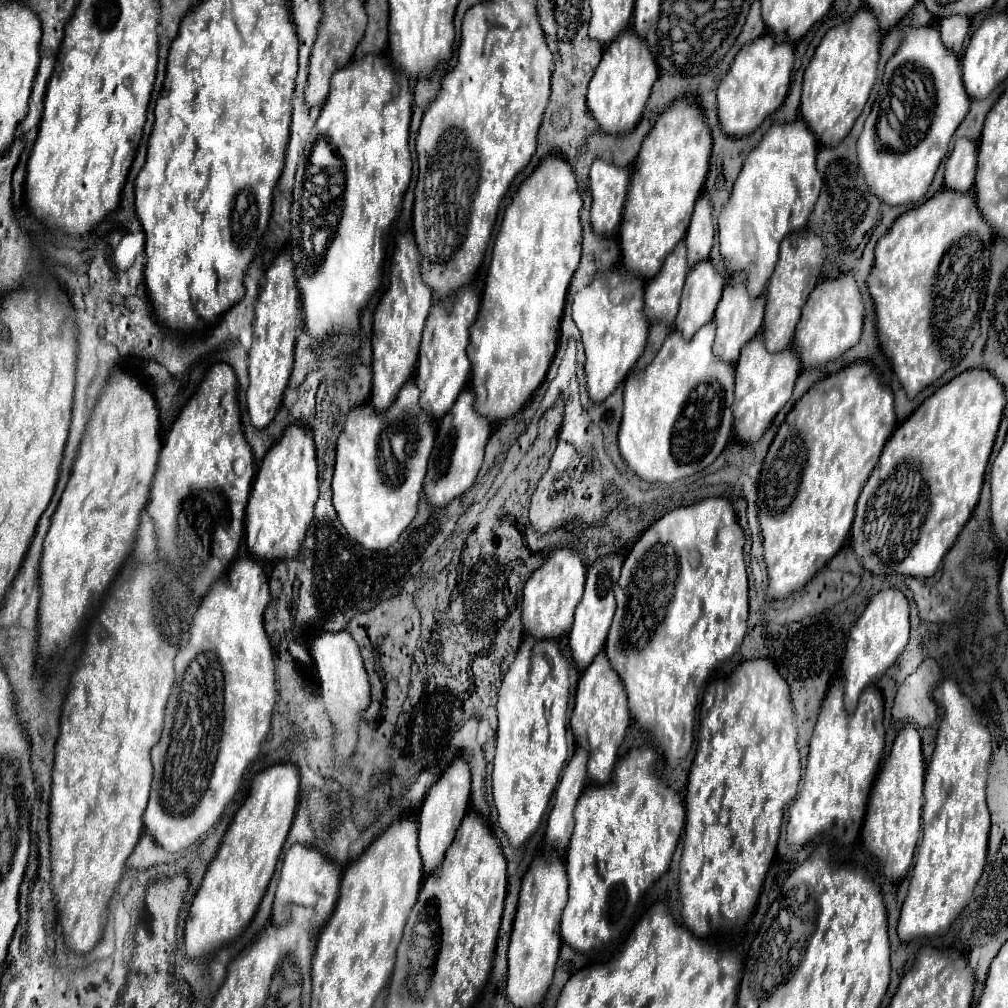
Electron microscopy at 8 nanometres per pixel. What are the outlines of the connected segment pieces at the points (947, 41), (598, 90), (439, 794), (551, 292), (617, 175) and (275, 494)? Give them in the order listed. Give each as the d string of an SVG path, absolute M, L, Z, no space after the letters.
M954 14L954 16L944 18L940 22L940 32L942 32L944 46L948 46L948 50L960 54L962 46L964 46L964 40L966 40L966 34L968 34L968 28L970 28L968 16Z
M632 30L620 32L602 54L602 60L590 80L588 86L588 110L592 112L594 120L598 122L598 128L606 134L624 134L630 132L646 106L646 100L650 96L652 84L658 78L658 66L648 50L648 44L644 38L634 34Z
M458 756L448 764L448 768L438 778L438 782L432 784L420 808L418 848L426 874L430 874L432 870L436 870L436 866L440 866L440 858L444 858L444 850L448 850L448 846L452 844L454 832L468 810L468 800L470 800L470 762L466 756Z
M550 154L540 162L534 174L522 182L504 210L500 232L494 242L480 314L472 324L468 348L468 358L472 362L470 384L476 394L476 410L478 414L492 418L492 422L506 420L524 406L532 392L542 384L546 370L554 358L566 292L580 262L580 208L582 198L572 168L558 154Z
M596 160L590 170L590 188L592 188L592 228L598 234L608 234L618 228L626 192L630 182L630 170L620 168L612 162Z
M308 426L286 428L280 440L266 452L252 484L244 526L248 550L262 562L292 558L300 550L318 498L318 466L312 432Z

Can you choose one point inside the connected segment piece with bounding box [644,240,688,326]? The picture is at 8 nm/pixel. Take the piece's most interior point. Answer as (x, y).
(663, 292)

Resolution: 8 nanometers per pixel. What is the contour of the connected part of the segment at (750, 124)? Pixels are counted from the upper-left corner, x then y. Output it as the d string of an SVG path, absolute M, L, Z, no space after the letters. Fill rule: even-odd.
M764 34L758 40L742 46L736 54L728 74L718 86L718 120L728 136L752 134L766 116L774 114L790 88L790 76L794 68L794 46L790 40L776 40L774 34Z

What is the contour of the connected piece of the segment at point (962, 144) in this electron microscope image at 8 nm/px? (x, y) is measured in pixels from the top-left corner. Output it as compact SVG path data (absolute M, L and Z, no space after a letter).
M958 138L954 144L954 150L946 162L946 182L944 186L948 190L958 192L970 192L974 186L974 174L976 174L976 156L978 148L968 138Z

